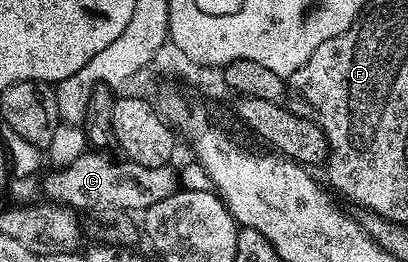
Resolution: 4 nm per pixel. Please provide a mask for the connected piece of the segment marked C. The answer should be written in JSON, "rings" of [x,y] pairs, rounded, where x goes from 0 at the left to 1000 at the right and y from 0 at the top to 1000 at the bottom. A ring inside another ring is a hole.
{"rings":[[[208,584],[172,630],[120,649],[108,683],[108,729],[118,740],[110,748],[130,775],[152,775],[179,798],[277,790],[316,813],[348,813],[436,721],[436,668],[419,634],[360,637],[265,603],[275,599],[255,584]]]}

